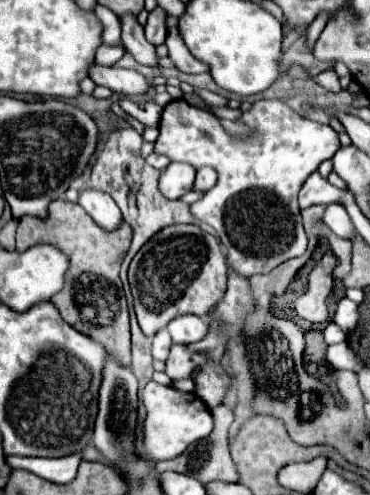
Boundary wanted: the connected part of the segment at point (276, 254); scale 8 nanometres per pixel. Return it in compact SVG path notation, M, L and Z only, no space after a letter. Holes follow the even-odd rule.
M175 99L175 101L171 101L171 103L163 109L163 115L161 115L161 121L159 121L159 139L155 141L155 153L167 155L171 161L189 163L189 165L193 165L195 169L201 169L201 167L207 165L207 167L213 167L213 169L217 171L217 183L215 183L215 187L209 189L199 201L195 201L195 203L191 205L191 215L193 215L197 221L209 223L209 225L217 231L217 237L221 239L221 245L223 245L225 255L227 255L227 263L229 263L233 269L237 269L239 275L251 277L251 275L255 275L255 273L269 273L271 269L275 269L275 267L281 265L283 261L287 261L287 259L291 259L291 257L299 257L299 255L305 253L305 249L307 249L307 235L305 235L303 225L301 225L301 210L299 205L297 205L297 193L299 193L301 185L305 183L305 179L307 179L313 171L317 171L317 167L319 167L323 161L331 159L331 157L337 153L337 149L341 147L341 143L339 143L339 135L333 131L333 127L321 125L321 123L315 123L315 121L303 117L303 115L297 115L293 109L289 109L289 107L287 107L285 103L281 103L281 101L257 101L257 103L251 105L249 111L245 111L245 113L239 117L239 121L241 121L245 127L251 129L251 137L247 137L247 139L245 139L245 137L233 137L233 135L229 135L229 133L223 129L223 125L217 121L215 115L211 115L211 113L199 109L199 107L193 107L193 105L189 105L187 101L183 101L183 99L179 99L179 101ZM245 181L251 181L251 185L253 185L251 191L247 191L247 193L245 193L245 189L249 189L249 187L245 187Z

